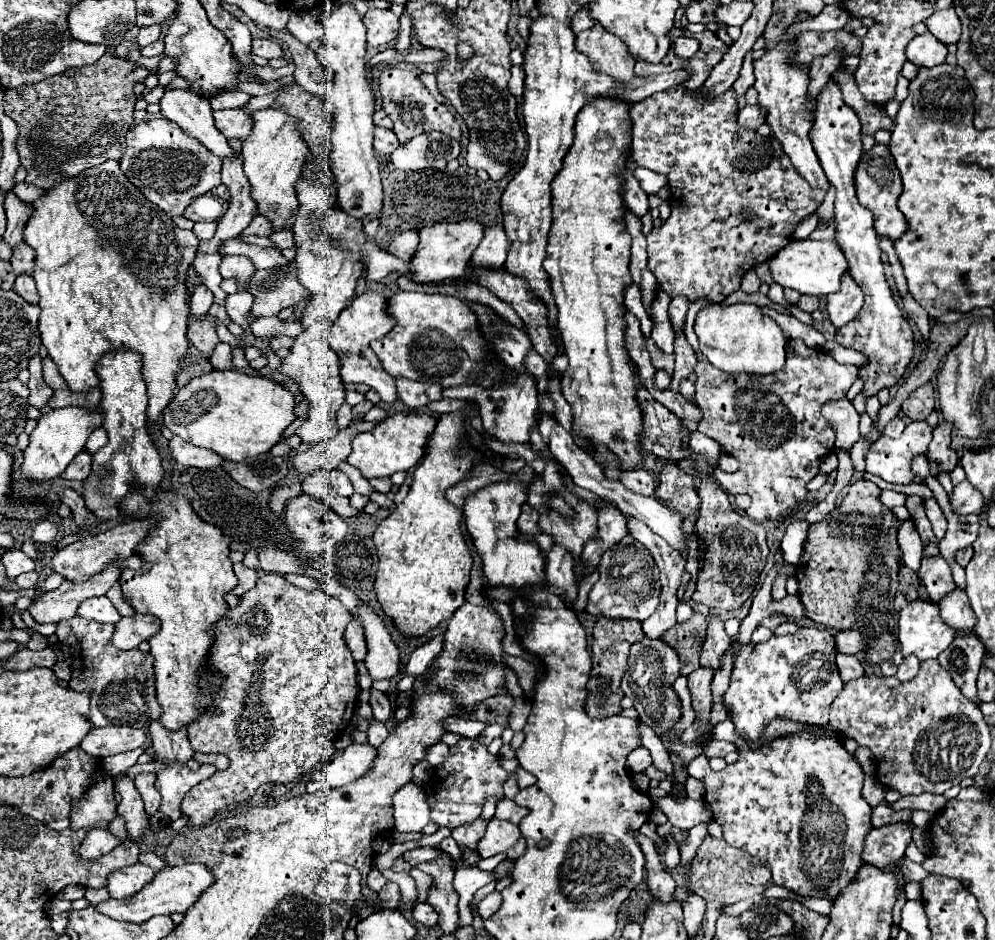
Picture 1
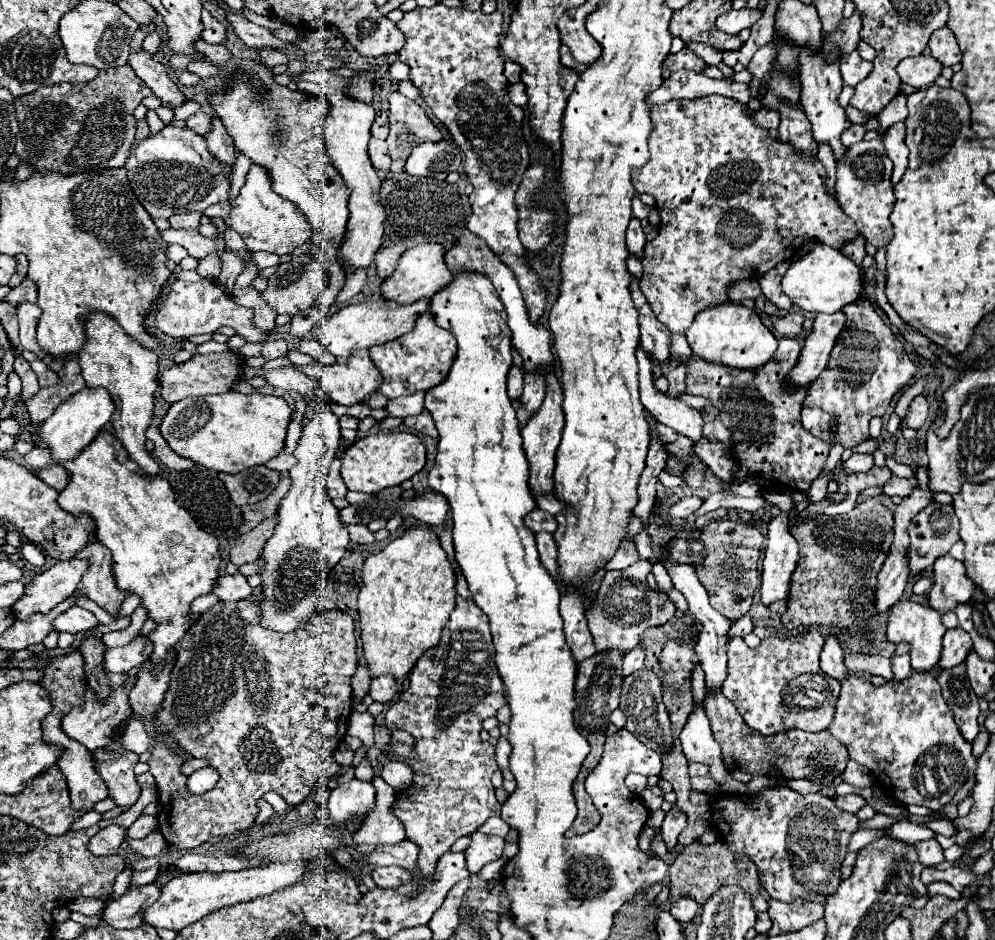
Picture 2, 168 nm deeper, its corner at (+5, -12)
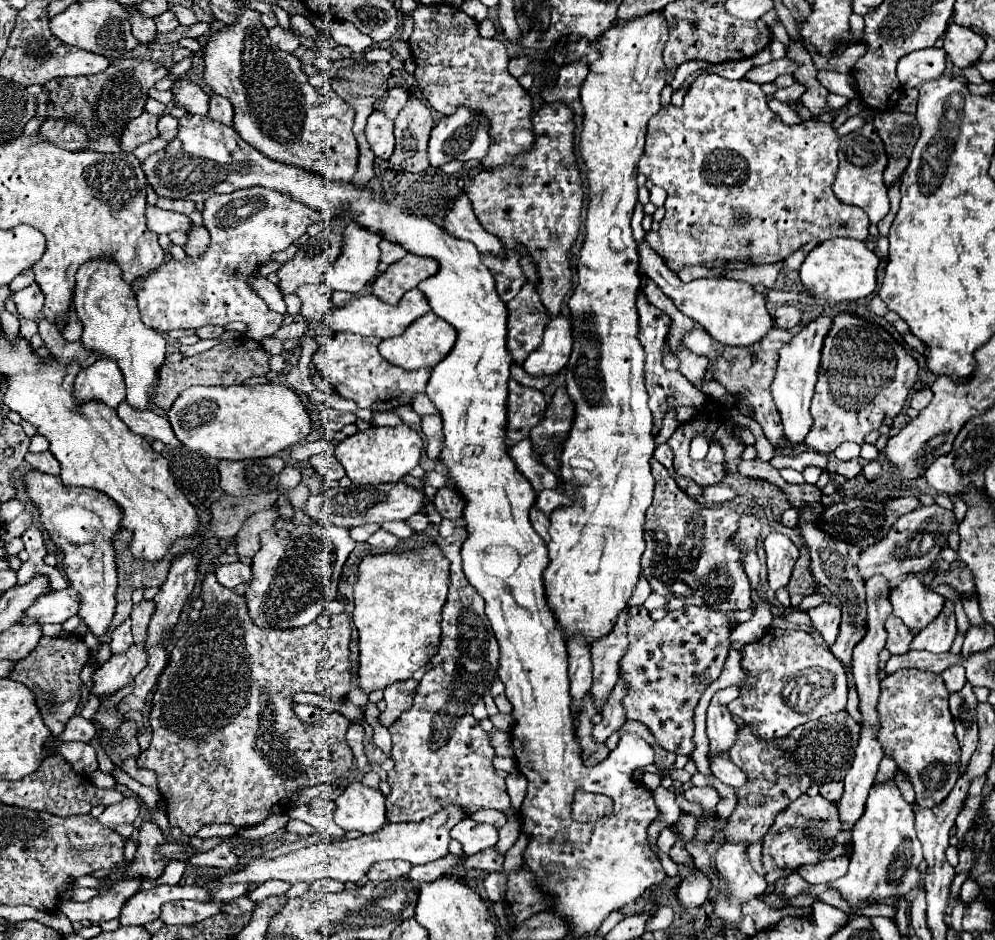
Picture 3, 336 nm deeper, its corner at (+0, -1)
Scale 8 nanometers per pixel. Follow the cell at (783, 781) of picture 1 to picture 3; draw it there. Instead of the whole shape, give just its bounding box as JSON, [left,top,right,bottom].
[762,795,840,873]

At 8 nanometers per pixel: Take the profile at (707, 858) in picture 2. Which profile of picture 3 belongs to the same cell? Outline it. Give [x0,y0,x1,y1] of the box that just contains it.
[722,711,860,841]

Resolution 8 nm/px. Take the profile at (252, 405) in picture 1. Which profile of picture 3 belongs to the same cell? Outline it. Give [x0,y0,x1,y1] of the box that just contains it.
[168,385,310,459]

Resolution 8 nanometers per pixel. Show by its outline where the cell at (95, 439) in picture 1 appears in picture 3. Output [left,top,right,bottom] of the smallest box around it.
[116,401,180,447]

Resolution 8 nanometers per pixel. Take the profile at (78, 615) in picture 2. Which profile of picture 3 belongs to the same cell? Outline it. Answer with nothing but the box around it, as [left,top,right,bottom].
[18,587,80,625]

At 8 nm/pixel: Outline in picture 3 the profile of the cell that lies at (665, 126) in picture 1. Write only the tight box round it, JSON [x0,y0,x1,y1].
[638,75,868,273]

